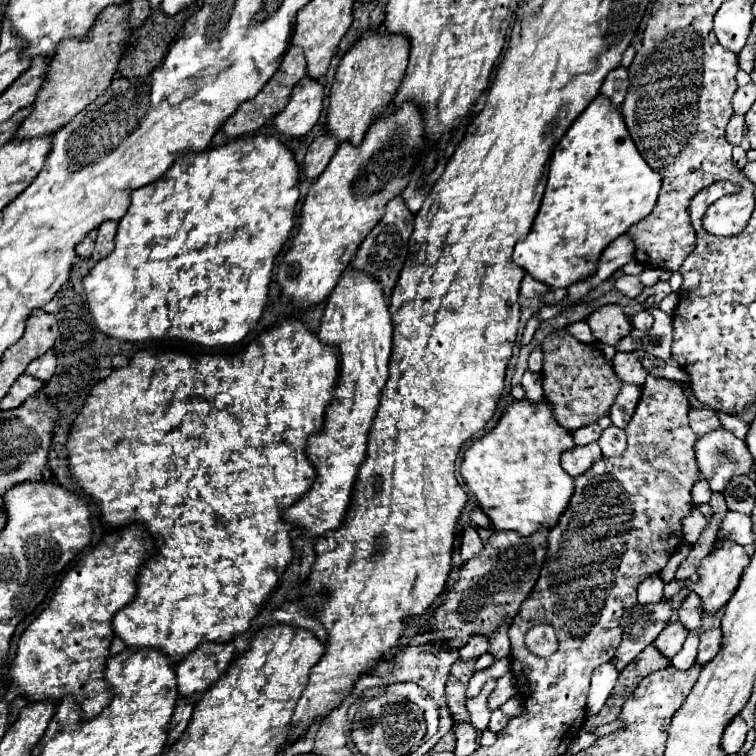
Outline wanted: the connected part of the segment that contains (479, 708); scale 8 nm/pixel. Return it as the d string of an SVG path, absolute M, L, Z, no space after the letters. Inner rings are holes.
M488 680L486 686L482 688L482 692L480 692L478 696L466 700L466 710L468 710L468 714L470 714L470 722L472 722L472 726L478 728L478 730L486 730L486 728L488 728L488 722L490 722L490 720L488 720L486 698L488 698L488 694L494 690L494 686L496 686L496 680Z

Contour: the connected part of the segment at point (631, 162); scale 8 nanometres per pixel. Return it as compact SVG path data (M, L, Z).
M596 96L556 146L550 158L548 184L540 210L530 234L514 246L512 260L550 288L568 288L576 280L584 280L584 276L590 276L596 270L604 248L652 212L658 200L660 182L660 174L652 170L636 150L622 114L614 110L606 96Z

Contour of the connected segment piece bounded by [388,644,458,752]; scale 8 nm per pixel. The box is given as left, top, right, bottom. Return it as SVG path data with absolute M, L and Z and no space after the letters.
M424 644L424 646L408 646L408 648L402 648L394 658L392 658L392 672L390 672L390 680L392 682L414 682L418 684L420 688L426 688L428 694L432 696L432 700L440 706L440 730L436 736L432 736L428 740L428 752L434 748L434 744L446 734L452 730L454 726L454 718L452 718L452 712L450 712L450 706L448 706L448 700L446 700L446 682L448 682L448 674L450 674L450 668L452 664L458 660L458 650L448 650L444 646L436 646L436 644Z

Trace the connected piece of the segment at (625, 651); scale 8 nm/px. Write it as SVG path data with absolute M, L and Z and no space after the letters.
M656 602L656 604L648 604L648 606L636 604L622 616L620 626L622 626L624 638L612 660L612 664L618 672L622 672L632 660L636 660L636 656L648 644L652 644L656 640L656 636L666 628L670 612L672 612L670 602Z

